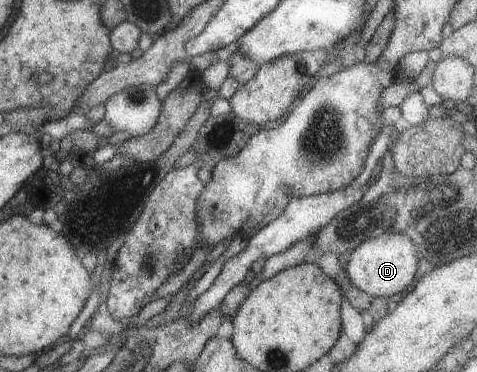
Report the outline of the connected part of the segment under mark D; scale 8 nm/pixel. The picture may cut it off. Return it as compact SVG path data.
M384 232L377 237L364 239L347 256L344 271L348 281L370 297L387 298L402 291L414 280L417 249L414 243L398 232Z

